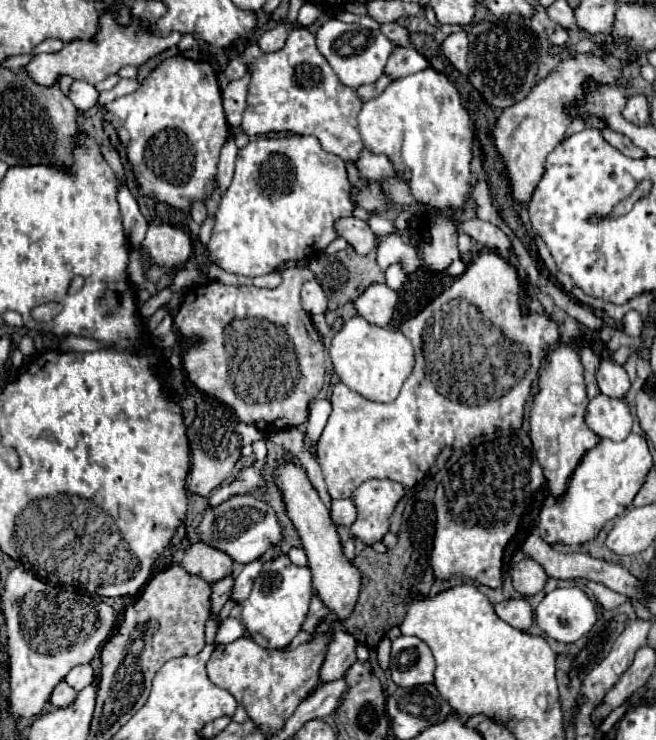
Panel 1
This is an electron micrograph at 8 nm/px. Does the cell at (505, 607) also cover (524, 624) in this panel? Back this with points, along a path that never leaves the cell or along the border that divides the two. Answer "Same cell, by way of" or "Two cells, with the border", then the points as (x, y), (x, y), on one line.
Same cell, by way of (519, 610)

